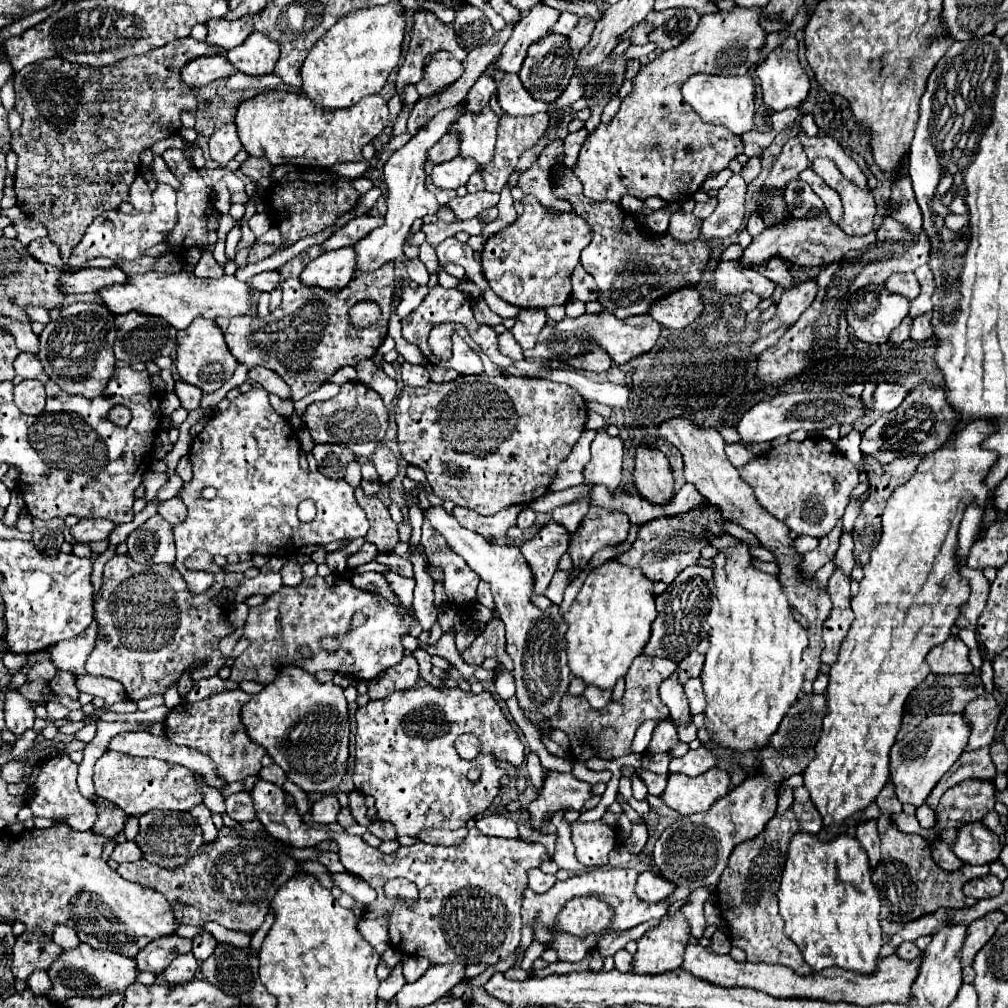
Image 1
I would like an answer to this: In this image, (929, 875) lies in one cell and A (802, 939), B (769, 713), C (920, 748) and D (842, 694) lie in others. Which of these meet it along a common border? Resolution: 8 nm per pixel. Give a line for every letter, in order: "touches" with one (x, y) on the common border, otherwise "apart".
A: touches (878, 894)
B: apart
C: touches (897, 797)
D: touches (878, 794)

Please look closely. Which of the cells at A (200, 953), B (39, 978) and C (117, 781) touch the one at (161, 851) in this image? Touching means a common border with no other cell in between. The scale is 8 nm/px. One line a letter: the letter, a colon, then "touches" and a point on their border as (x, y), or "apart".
A: apart
B: apart
C: touches (164, 809)

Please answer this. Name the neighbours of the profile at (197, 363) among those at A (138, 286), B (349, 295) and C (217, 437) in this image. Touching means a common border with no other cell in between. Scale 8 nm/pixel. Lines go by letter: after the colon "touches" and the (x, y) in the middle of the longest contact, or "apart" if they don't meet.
A: touches (193, 320)
B: touches (225, 341)
C: apart

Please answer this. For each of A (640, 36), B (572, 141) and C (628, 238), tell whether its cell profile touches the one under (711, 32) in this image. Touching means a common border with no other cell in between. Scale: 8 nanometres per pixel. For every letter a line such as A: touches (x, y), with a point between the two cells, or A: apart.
A: apart
B: touches (579, 149)
C: touches (599, 201)

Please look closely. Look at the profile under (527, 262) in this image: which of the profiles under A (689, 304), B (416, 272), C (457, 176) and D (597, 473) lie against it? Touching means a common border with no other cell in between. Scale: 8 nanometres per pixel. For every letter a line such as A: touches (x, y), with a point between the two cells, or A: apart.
A: apart
B: apart
C: apart
D: apart

